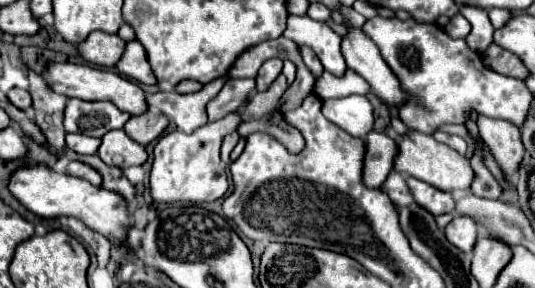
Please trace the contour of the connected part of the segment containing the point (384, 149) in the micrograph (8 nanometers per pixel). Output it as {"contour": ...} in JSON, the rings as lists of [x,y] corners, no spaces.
{"contour":[[[369,132],[365,142],[367,142],[367,154],[365,154],[363,182],[369,188],[379,188],[393,170],[393,162],[397,156],[397,142],[381,132]]]}

